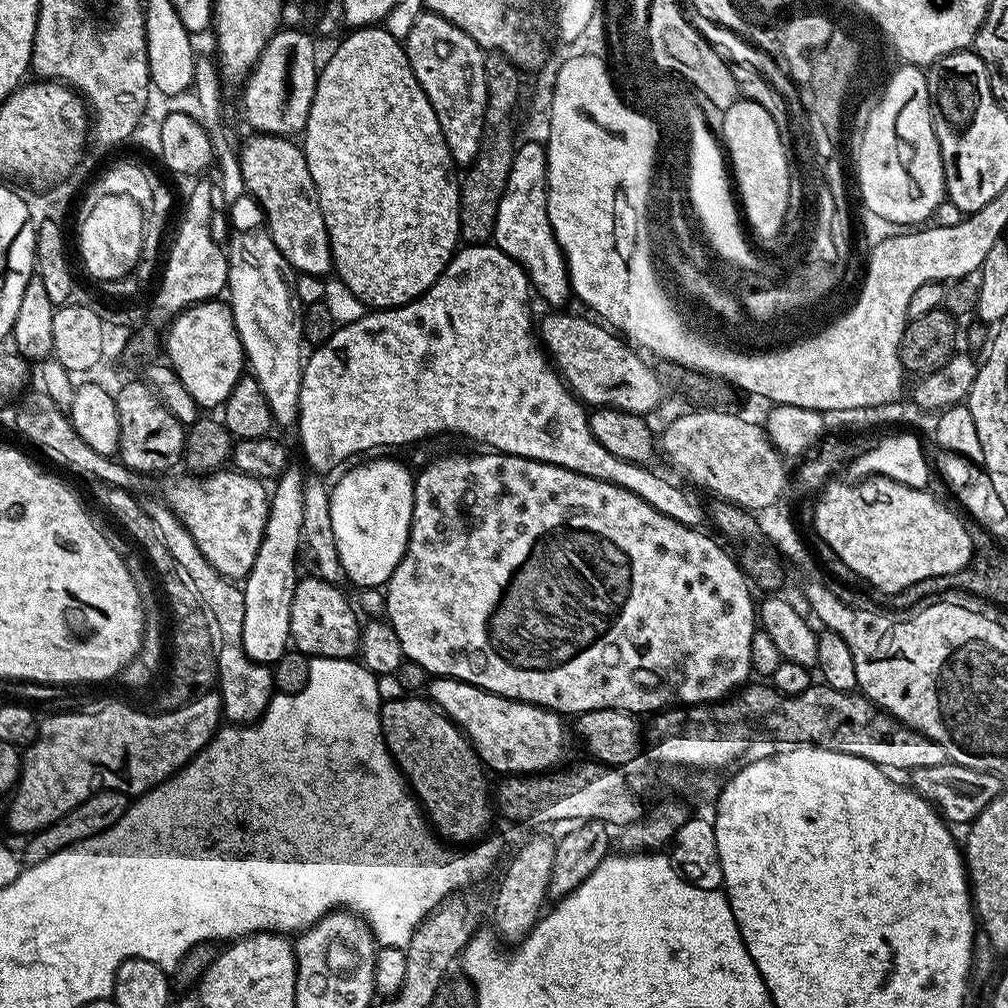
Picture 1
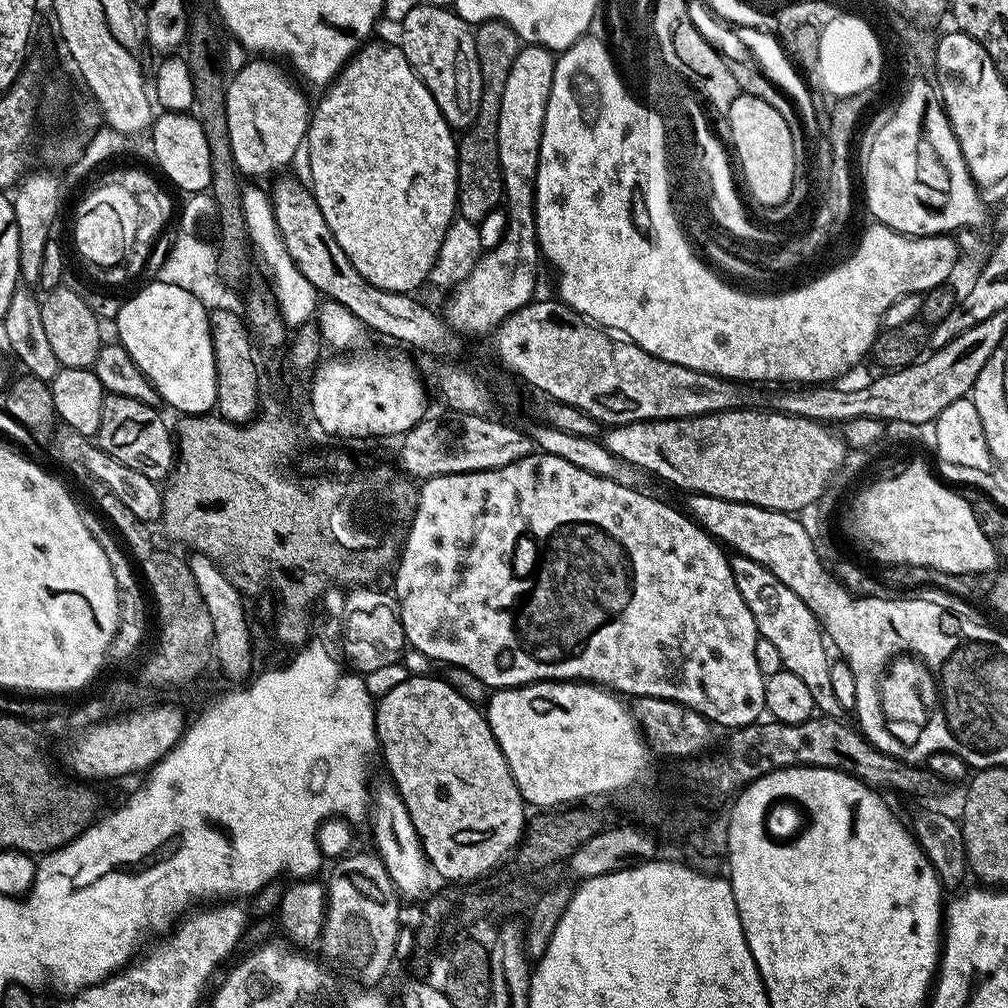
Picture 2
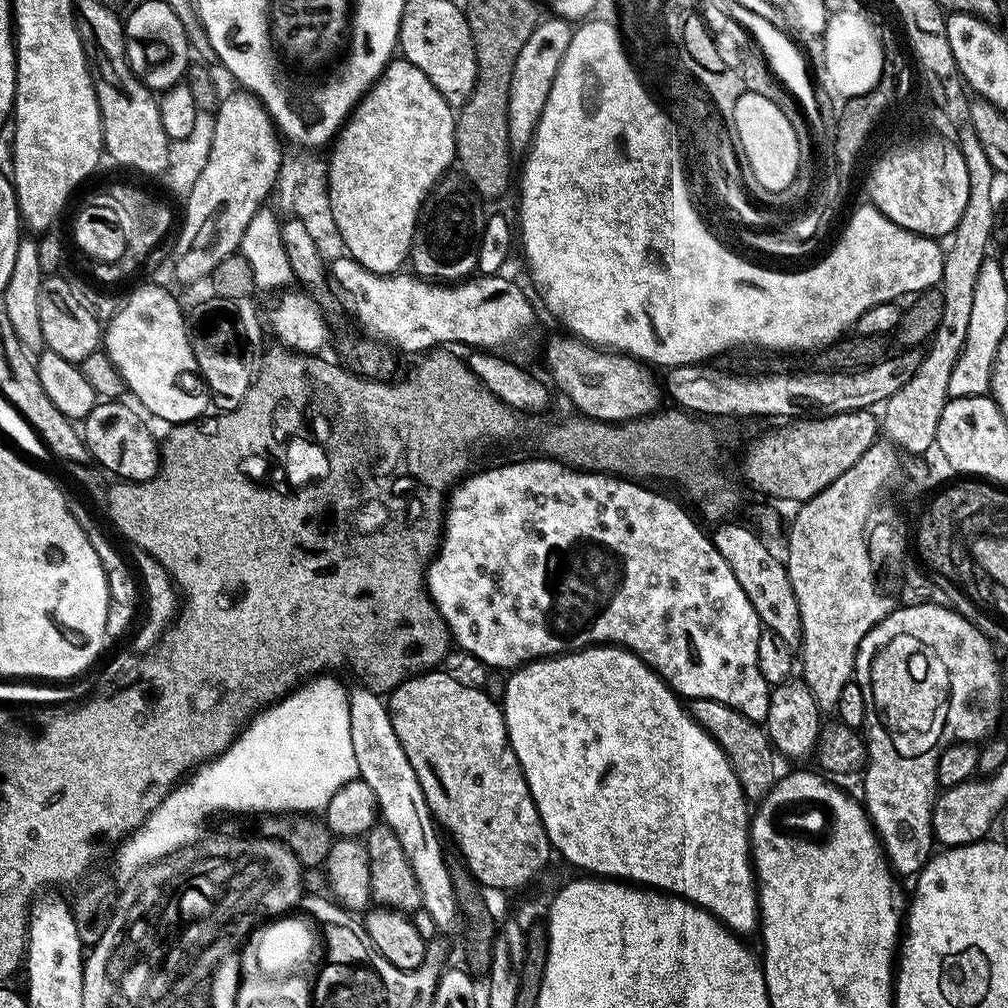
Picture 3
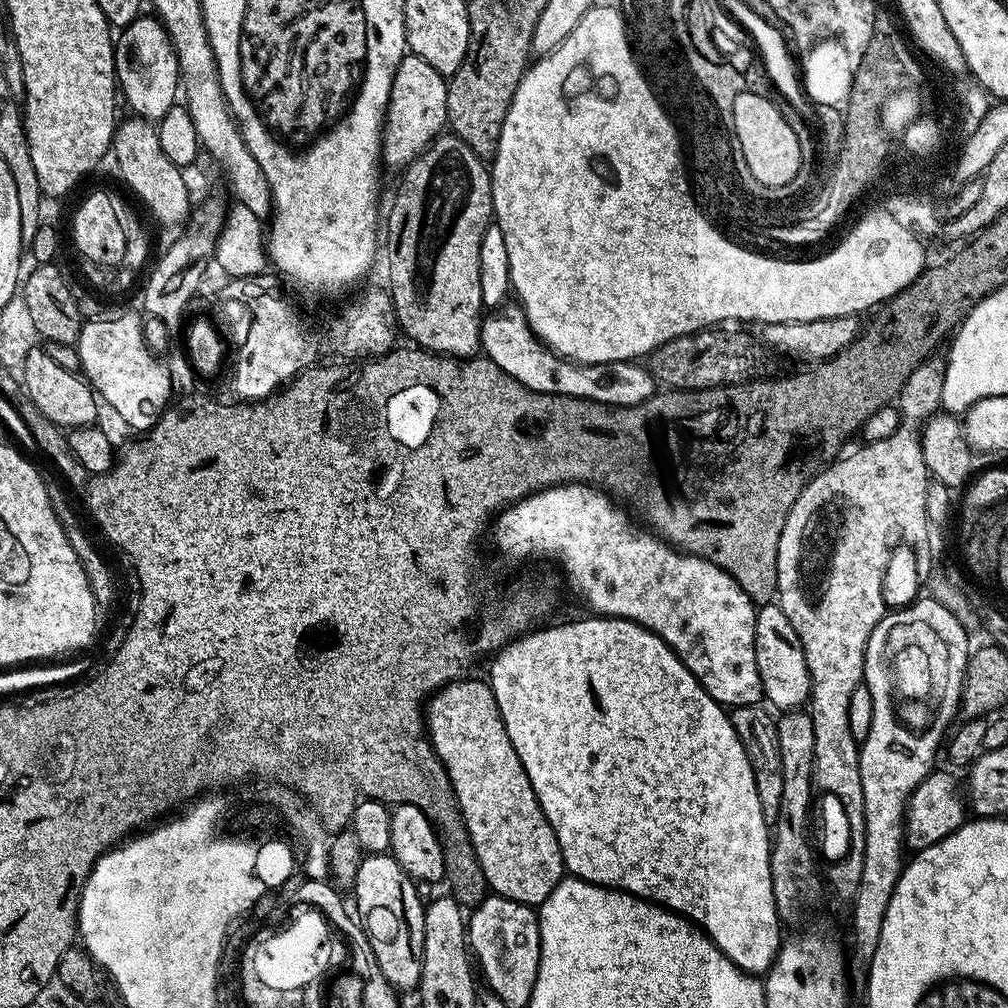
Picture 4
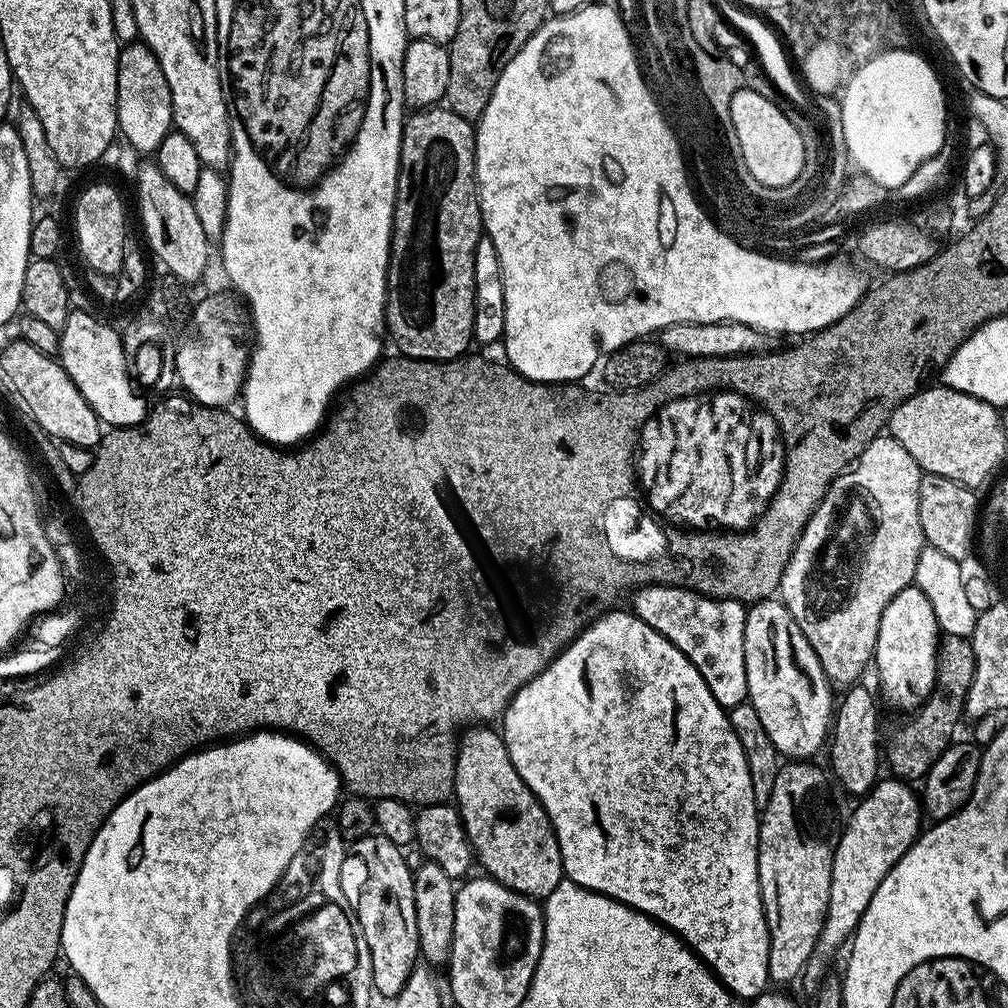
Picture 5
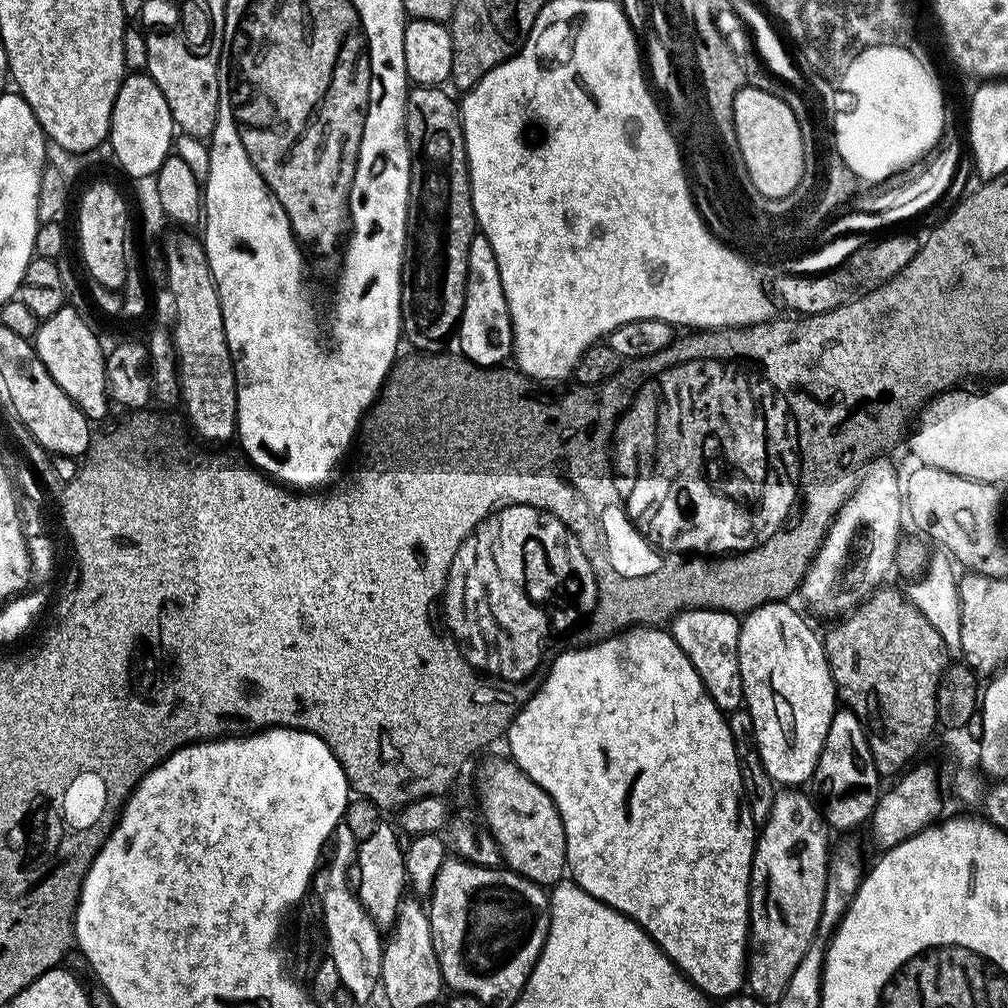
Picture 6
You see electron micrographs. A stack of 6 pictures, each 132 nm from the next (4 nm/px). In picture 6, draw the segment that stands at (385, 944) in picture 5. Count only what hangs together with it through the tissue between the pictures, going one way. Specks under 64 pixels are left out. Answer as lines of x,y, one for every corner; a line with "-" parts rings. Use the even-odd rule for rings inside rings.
381,822
374,834
370,838
359,841
356,845
356,854
354,861
354,882
356,878
356,886
354,884
354,893
360,904
365,908
366,914
370,916
373,922
380,930
391,929
396,922
396,912
400,909
400,901
402,893
400,887
403,889
406,884
406,877
404,874
404,852
398,848
397,829
391,828
387,822

